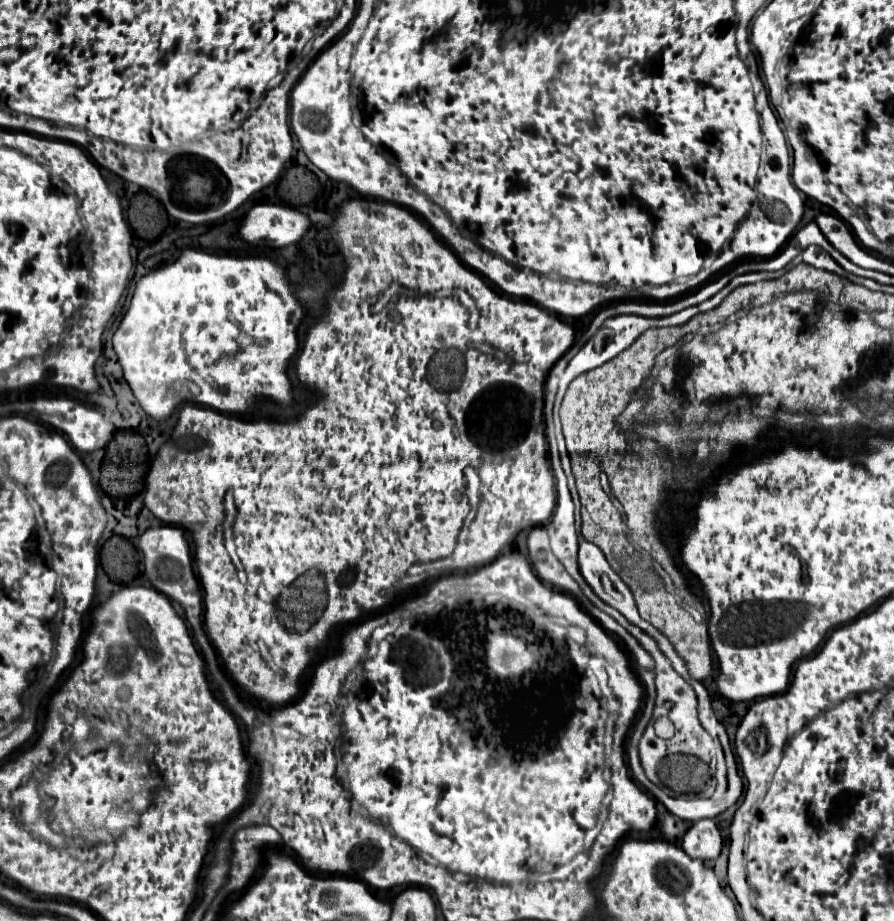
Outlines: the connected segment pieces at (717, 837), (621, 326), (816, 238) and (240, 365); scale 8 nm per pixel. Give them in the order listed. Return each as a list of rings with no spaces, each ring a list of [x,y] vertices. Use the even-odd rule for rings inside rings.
[[[703,818],[697,820],[683,836],[683,850],[691,856],[691,858],[699,858],[699,860],[713,860],[719,856],[721,850],[721,834],[715,826],[715,822],[711,818]]]
[[[729,282],[719,294],[715,294],[713,298],[709,298],[709,300],[705,300],[703,304],[699,304],[699,306],[691,306],[691,308],[687,308],[687,310],[681,310],[681,312],[677,312],[677,314],[673,314],[673,316],[665,316],[665,318],[641,318],[641,316],[615,316],[615,318],[611,318],[611,320],[607,320],[607,324],[603,324],[603,328],[573,356],[573,360],[569,362],[569,366],[567,366],[567,370],[565,370],[565,376],[561,378],[561,382],[559,382],[559,392],[557,392],[557,398],[555,398],[555,414],[557,414],[557,408],[559,408],[559,400],[561,400],[561,396],[563,396],[563,392],[565,392],[565,388],[569,386],[569,382],[571,380],[575,380],[579,374],[583,374],[583,372],[589,372],[589,370],[593,370],[593,368],[597,368],[597,366],[601,366],[601,364],[605,364],[605,362],[609,362],[611,358],[615,358],[619,352],[623,352],[625,348],[629,348],[645,330],[649,330],[649,328],[663,328],[663,326],[681,326],[681,324],[685,324],[687,320],[691,320],[695,314],[701,314],[701,312],[707,312],[707,310],[713,310],[713,308],[717,308],[721,302],[723,302],[723,298],[729,294],[729,292],[733,292],[733,284]]]
[[[809,222],[807,226],[803,226],[803,228],[793,236],[793,244],[797,244],[801,250],[805,250],[805,248],[811,246],[811,244],[821,246],[823,250],[827,250],[827,246],[829,246],[831,250],[835,250],[835,248],[827,242],[827,238],[821,236],[821,230],[819,230],[819,226],[817,226],[815,222]]]
[[[184,248],[181,250],[181,256],[173,262],[173,264],[163,264],[159,268],[155,268],[153,272],[149,272],[147,276],[143,276],[137,282],[135,294],[131,298],[131,304],[119,324],[119,328],[113,334],[113,348],[117,352],[119,364],[123,366],[123,374],[127,384],[131,386],[135,398],[139,400],[141,408],[155,420],[163,420],[165,416],[169,416],[175,406],[179,402],[195,402],[201,406],[209,406],[221,412],[251,412],[255,410],[259,398],[273,398],[277,402],[283,404],[291,404],[293,396],[291,396],[291,384],[289,384],[289,376],[287,376],[287,364],[289,360],[296,356],[299,349],[297,337],[297,326],[303,318],[303,306],[295,300],[293,296],[293,288],[289,286],[285,272],[271,260],[267,258],[233,258],[233,256],[215,256],[215,254],[205,254],[199,252],[196,248]]]

